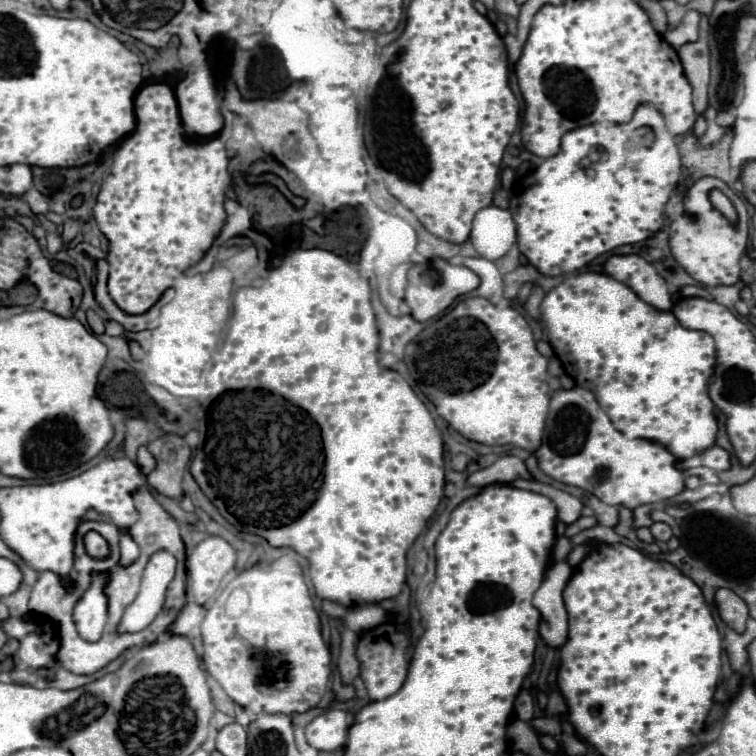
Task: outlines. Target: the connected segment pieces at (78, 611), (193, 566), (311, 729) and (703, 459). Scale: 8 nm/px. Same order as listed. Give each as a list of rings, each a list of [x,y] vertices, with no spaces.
[[[94,577],[90,589],[74,609],[74,623],[82,639],[98,641],[106,625],[106,597],[102,593],[104,577]]]
[[[206,537],[188,555],[188,583],[196,603],[204,605],[226,573],[234,569],[236,551],[222,537]]]
[[[330,709],[330,711],[318,715],[316,719],[312,719],[304,727],[304,731],[306,731],[308,743],[316,751],[332,753],[332,751],[340,749],[346,743],[348,725],[350,725],[350,719],[348,719],[346,711]]]
[[[712,445],[712,447],[708,447],[706,451],[702,451],[702,453],[698,455],[698,461],[700,461],[704,467],[714,469],[714,471],[724,471],[724,469],[730,467],[730,455],[728,455],[722,447],[718,447],[718,445]]]

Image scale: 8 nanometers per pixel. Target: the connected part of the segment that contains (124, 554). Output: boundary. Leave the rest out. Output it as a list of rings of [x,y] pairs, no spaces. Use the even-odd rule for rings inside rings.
[[[120,535],[120,565],[128,566],[133,563],[139,556],[139,550],[134,539],[122,538]]]

